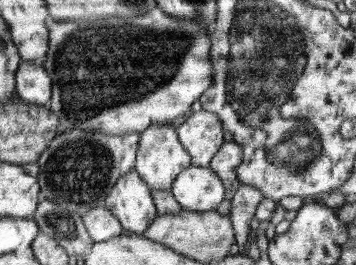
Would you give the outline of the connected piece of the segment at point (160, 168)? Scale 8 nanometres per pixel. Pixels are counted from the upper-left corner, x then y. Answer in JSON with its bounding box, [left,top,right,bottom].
[135,124,191,191]

